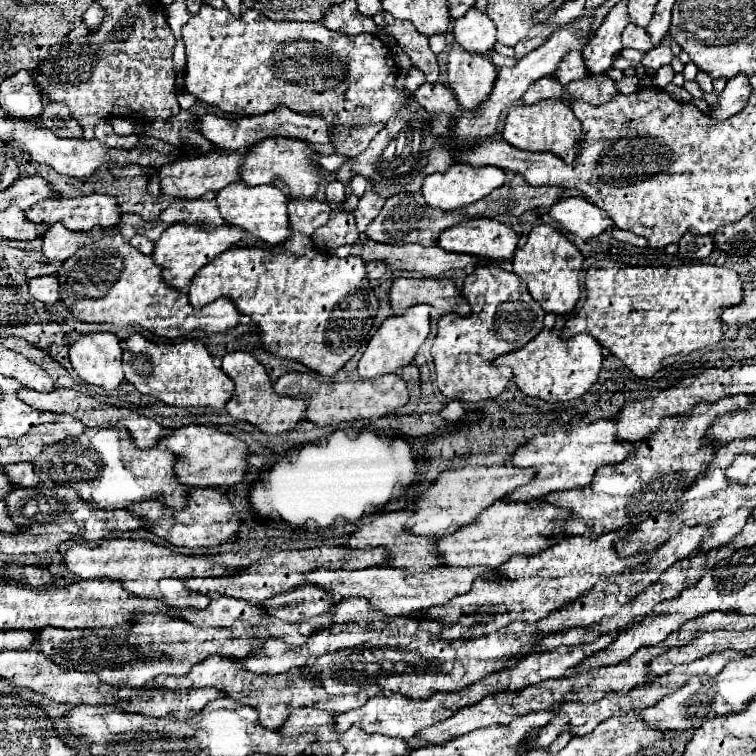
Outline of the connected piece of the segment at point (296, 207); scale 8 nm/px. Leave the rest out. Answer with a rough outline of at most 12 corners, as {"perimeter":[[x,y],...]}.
{"perimeter":[[292,199],[292,233],[312,235],[328,221],[326,201]]}

